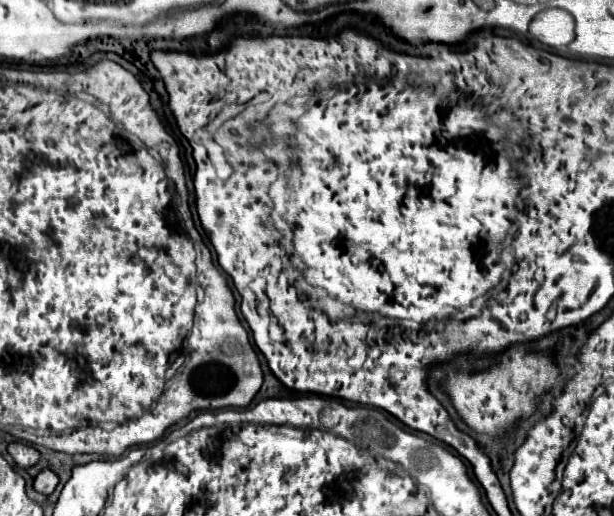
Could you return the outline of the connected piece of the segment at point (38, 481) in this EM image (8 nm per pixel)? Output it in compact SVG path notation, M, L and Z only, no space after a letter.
M43 469L43 471L35 477L33 487L35 487L35 491L39 491L39 493L43 493L43 495L51 495L57 483L59 483L57 475L55 475L53 471L49 471L49 469Z

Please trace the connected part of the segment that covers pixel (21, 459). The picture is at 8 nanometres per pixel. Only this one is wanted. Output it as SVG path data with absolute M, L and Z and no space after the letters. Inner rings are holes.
M11 443L7 447L7 451L13 457L13 461L23 469L29 469L39 461L39 451L31 445L25 445L25 443Z

